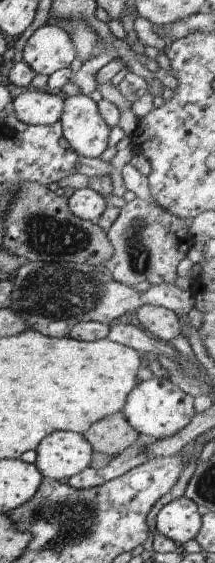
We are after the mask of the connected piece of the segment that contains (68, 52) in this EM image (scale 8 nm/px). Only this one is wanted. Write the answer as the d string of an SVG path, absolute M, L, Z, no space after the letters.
M44 25L35 30L23 49L23 59L37 74L46 76L70 67L77 58L76 40L56 26Z

